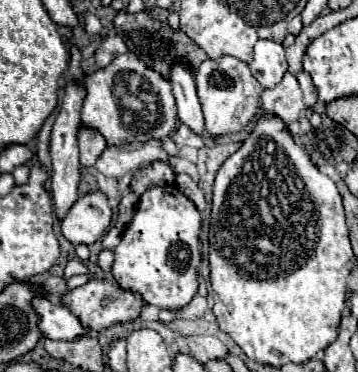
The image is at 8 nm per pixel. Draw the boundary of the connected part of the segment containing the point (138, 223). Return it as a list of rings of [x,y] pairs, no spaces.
[[[153,187],[139,199],[133,221],[121,235],[111,275],[129,291],[143,295],[145,303],[159,309],[181,309],[197,293],[197,267],[201,215],[197,207],[175,187]]]

